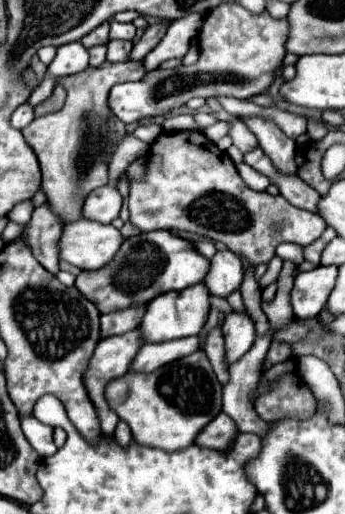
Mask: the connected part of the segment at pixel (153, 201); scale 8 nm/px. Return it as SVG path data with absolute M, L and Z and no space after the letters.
M163 131L147 153L145 179L141 183L129 183L129 223L141 231L177 229L209 237L237 253L241 259L245 257L253 267L269 263L279 243L291 241L305 247L319 239L327 227L321 215L293 207L283 195L269 195L267 191L259 193L249 189L239 177L231 157L215 147L217 145L199 131Z

